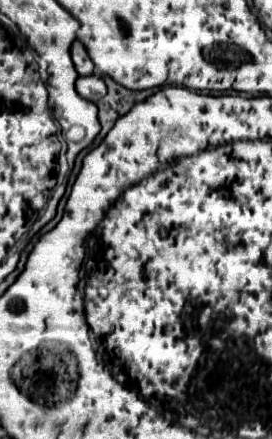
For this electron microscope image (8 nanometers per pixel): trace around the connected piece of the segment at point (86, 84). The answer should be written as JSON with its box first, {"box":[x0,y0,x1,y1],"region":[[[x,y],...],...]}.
{"box":[76,75,106,103],"region":[[[98,75],[78,77],[78,81],[76,81],[76,91],[78,91],[84,99],[98,103],[98,101],[106,95],[106,83],[104,83],[104,79],[98,77]]]}

